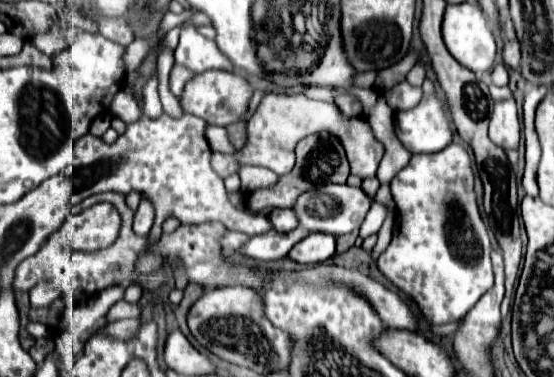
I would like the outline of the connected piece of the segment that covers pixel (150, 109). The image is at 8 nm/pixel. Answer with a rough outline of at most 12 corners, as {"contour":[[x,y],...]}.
{"contour":[[157,75],[145,85],[143,113],[149,119],[163,115],[157,93]]}

